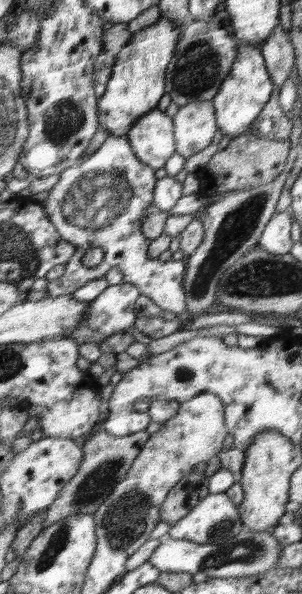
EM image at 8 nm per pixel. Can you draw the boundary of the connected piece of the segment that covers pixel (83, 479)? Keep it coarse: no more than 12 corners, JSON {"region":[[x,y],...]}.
{"region":[[99,431],[76,477],[47,508],[43,529],[94,514],[151,435]]}

